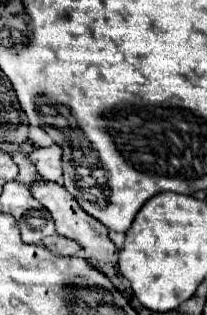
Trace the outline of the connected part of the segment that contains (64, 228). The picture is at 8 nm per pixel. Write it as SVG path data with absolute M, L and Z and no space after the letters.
M39 180L39 182L33 182L29 184L29 190L33 194L33 198L37 198L53 216L55 220L55 228L57 228L57 234L65 236L65 238L71 238L75 242L79 242L85 250L85 260L89 260L91 264L95 264L95 268L101 268L105 274L107 274L107 260L117 260L117 246L111 242L109 238L109 230L95 218L91 218L79 204L77 200L65 190L65 186L57 184L57 182L45 182L45 180Z

